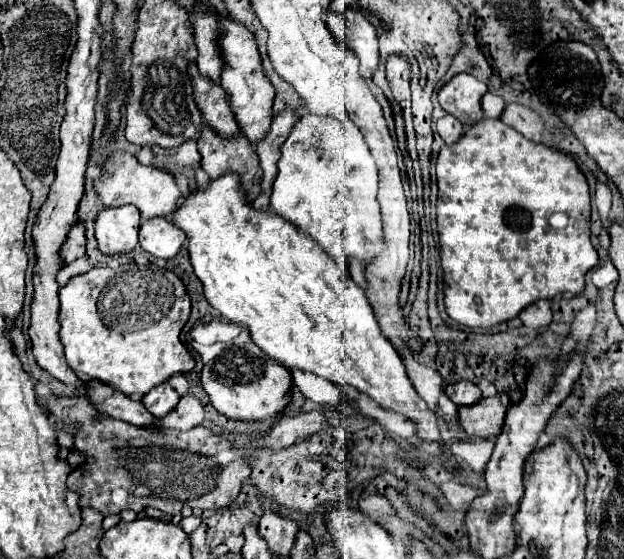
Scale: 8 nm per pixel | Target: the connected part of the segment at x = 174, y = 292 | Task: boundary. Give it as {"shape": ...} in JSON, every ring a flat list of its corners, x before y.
{"shape":[[134,262,122,264,120,268,100,268,78,274,60,288,60,340,64,344,66,360,74,372,82,374,86,380,98,380,120,390,126,396,138,396,154,412,154,416,164,418,170,410,176,408,180,396,166,382,172,374,184,374,194,368,194,358,180,342,180,330,190,316,190,298,184,290,182,280,164,268,158,266,136,266]]}

